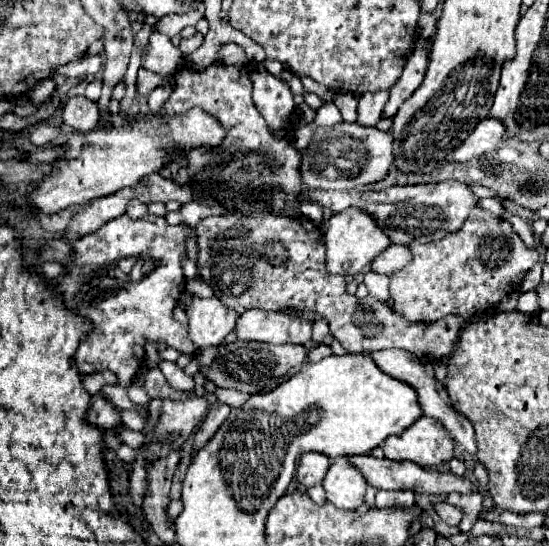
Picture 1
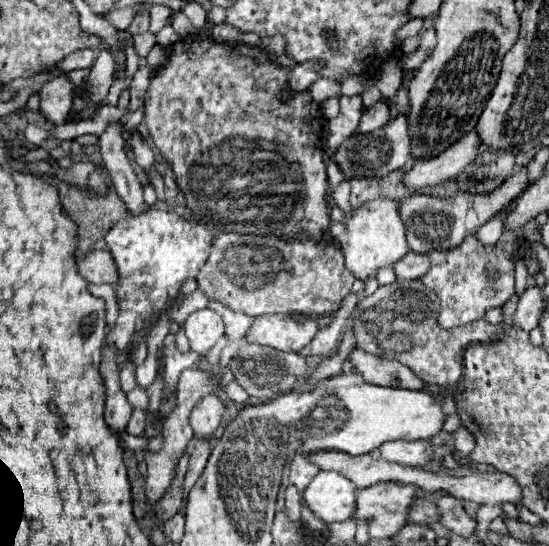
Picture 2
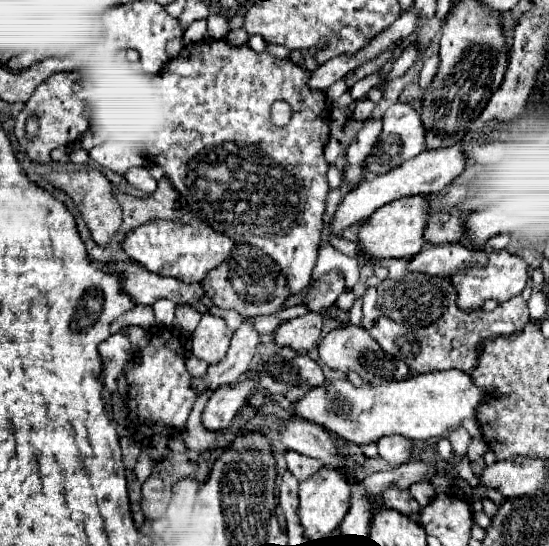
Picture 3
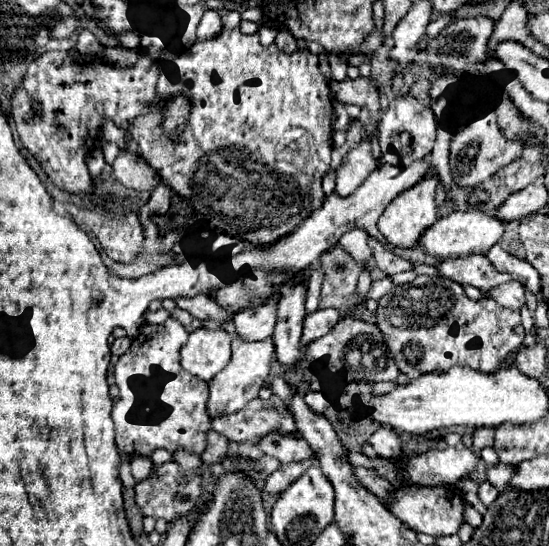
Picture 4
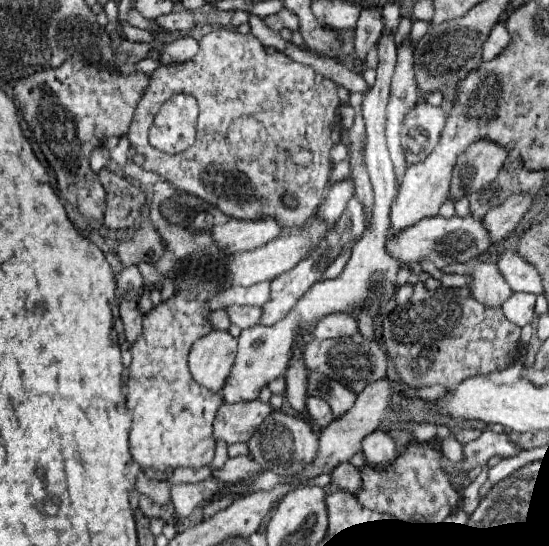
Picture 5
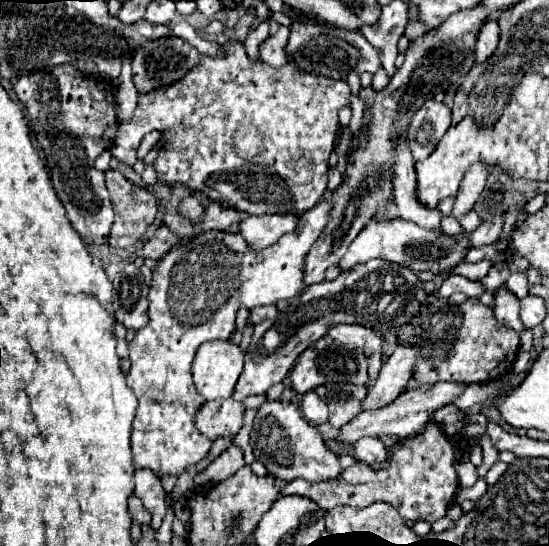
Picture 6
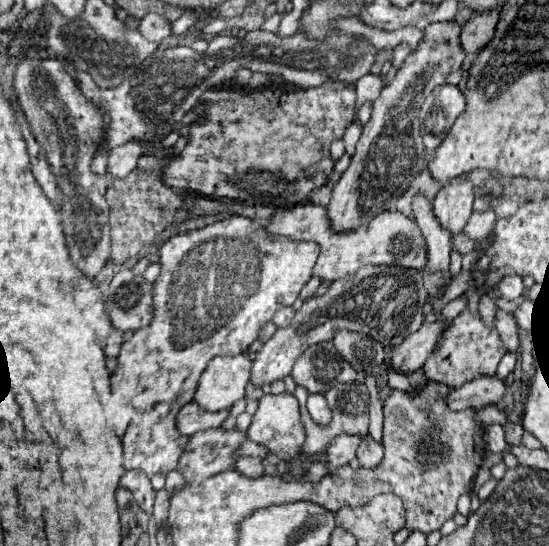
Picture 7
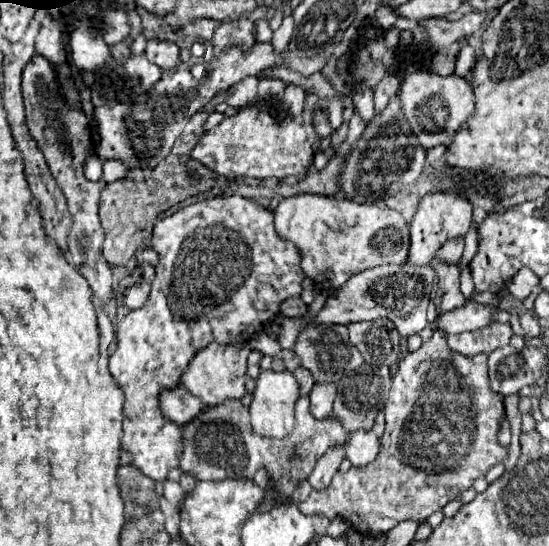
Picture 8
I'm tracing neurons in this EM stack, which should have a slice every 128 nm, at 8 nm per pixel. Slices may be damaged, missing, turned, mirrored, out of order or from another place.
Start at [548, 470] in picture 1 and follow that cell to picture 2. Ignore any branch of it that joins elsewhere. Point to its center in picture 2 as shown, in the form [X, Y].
[517, 406]

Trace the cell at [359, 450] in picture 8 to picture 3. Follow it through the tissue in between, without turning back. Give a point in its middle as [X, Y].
[396, 450]

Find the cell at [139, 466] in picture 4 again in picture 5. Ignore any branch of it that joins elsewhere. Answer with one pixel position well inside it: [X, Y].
[160, 493]

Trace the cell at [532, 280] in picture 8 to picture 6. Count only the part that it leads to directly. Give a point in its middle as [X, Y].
[518, 284]

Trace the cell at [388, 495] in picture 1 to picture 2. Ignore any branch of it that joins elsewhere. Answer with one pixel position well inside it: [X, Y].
[380, 506]

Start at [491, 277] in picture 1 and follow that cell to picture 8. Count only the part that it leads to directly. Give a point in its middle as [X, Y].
[545, 305]

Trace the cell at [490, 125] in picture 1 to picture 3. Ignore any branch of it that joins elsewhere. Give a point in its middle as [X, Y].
[432, 171]

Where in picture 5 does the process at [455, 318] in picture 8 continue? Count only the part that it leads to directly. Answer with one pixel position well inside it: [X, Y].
[343, 438]

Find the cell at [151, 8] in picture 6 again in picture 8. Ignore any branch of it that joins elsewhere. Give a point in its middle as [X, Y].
[164, 55]

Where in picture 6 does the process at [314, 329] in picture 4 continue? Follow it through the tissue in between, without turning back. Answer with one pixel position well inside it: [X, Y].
[354, 335]

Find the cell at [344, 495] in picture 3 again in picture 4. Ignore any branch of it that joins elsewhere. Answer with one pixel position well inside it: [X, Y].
[308, 506]

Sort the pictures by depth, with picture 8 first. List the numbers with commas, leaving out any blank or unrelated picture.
8, 7, 6, 5, 4, 3, 2, 1

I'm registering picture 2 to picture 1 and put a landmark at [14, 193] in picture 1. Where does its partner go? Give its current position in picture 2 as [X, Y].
[29, 192]

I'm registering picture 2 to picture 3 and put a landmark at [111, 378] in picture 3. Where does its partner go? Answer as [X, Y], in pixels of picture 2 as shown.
[115, 382]

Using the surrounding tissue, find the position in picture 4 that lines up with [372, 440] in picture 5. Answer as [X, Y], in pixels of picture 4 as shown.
[371, 435]

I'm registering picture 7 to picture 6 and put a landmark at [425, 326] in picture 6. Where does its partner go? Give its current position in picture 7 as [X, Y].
[416, 329]

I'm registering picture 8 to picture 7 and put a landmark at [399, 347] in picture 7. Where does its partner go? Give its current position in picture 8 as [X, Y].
[411, 330]

